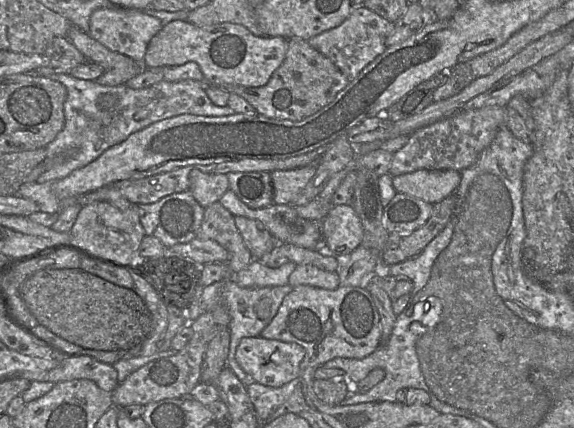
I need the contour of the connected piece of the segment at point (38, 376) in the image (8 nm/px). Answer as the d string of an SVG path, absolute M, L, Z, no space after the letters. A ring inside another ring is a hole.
M66 356L51 370L24 371L17 376L29 381L52 383L87 379L108 393L112 393L118 385L117 371L111 364L102 363L88 356Z

